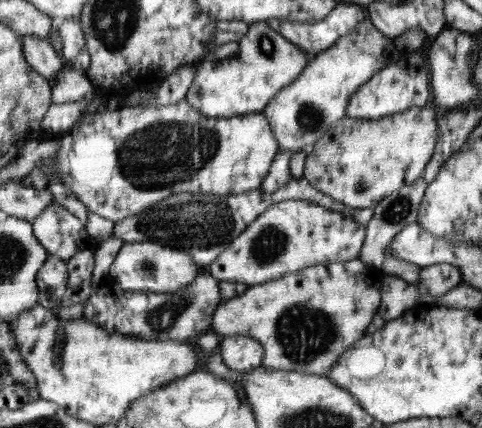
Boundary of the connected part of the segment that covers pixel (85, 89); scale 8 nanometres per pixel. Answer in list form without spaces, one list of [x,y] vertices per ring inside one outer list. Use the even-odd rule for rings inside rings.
[[[72,69],[60,73],[52,86],[52,102],[62,105],[78,102],[94,92],[90,78],[86,74],[74,72]]]

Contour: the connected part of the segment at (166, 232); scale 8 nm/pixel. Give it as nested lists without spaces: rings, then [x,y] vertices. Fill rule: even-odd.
[[[294,179],[274,193],[263,192],[260,188],[256,191],[244,193],[244,195],[230,196],[209,196],[182,192],[178,195],[170,195],[150,206],[142,212],[129,216],[128,219],[119,220],[116,223],[98,216],[91,210],[88,211],[88,221],[84,226],[88,229],[88,236],[95,242],[108,237],[118,237],[124,243],[153,241],[162,245],[181,246],[183,251],[191,252],[199,265],[208,266],[214,259],[232,242],[240,236],[246,227],[258,218],[272,204],[291,200],[301,199],[311,201],[314,204],[322,204],[328,209],[341,212],[344,216],[350,217],[364,225],[373,215],[373,209],[350,208],[341,204],[335,199],[328,199],[328,196],[320,193],[306,179]]]

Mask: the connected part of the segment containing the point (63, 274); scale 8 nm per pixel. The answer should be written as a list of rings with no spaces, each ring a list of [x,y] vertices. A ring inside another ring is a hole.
[[[50,255],[37,272],[37,284],[41,288],[41,306],[56,309],[64,296],[68,280],[66,261]]]

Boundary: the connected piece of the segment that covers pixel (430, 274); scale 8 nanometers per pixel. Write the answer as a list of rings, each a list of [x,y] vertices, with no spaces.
[[[436,263],[427,267],[421,267],[419,272],[419,284],[423,291],[427,291],[434,297],[446,294],[451,288],[462,284],[462,271],[448,263]]]

